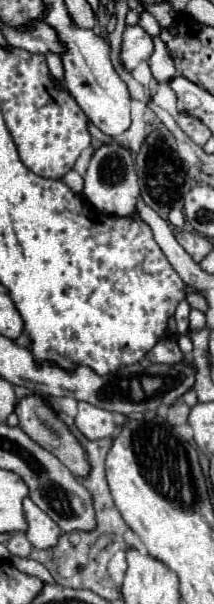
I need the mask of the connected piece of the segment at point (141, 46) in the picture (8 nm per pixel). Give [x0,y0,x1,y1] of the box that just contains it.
[120,24,154,72]

